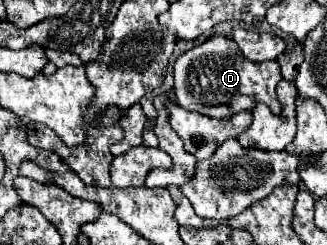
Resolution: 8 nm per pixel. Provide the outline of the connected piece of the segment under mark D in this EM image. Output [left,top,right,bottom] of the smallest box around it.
[174,35,282,119]

